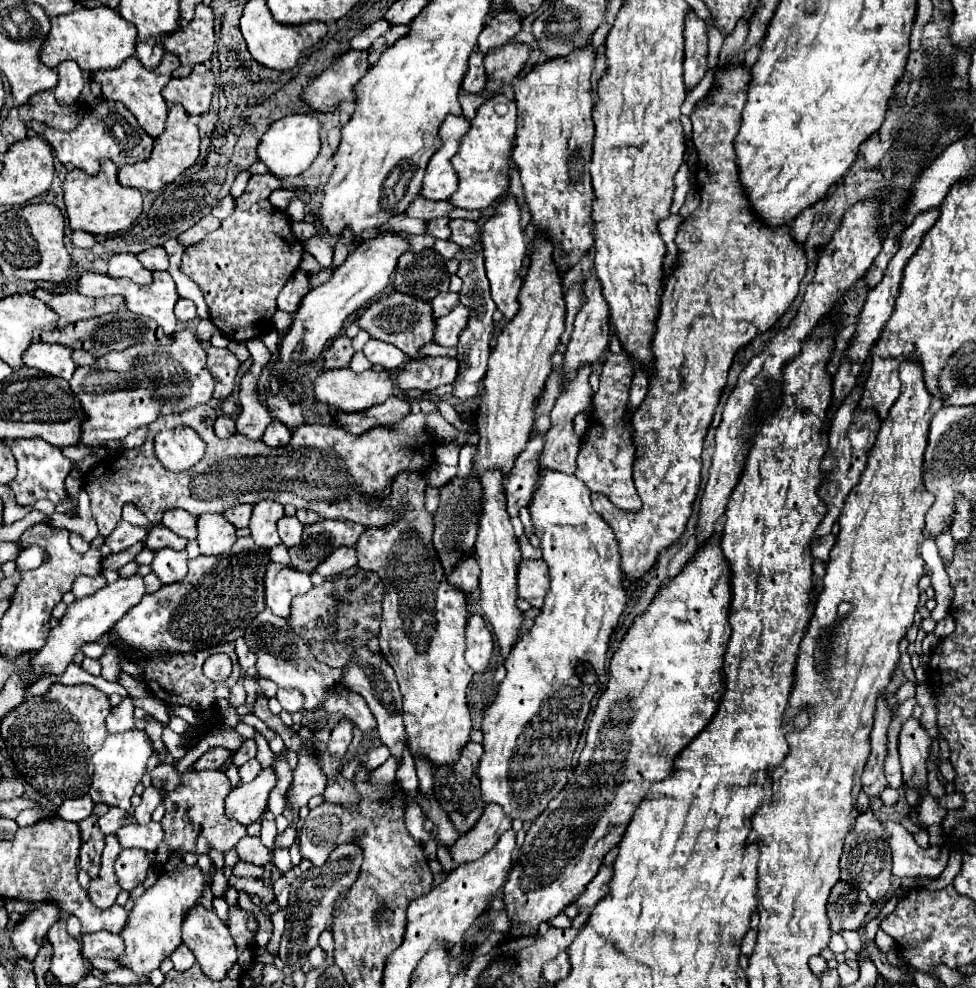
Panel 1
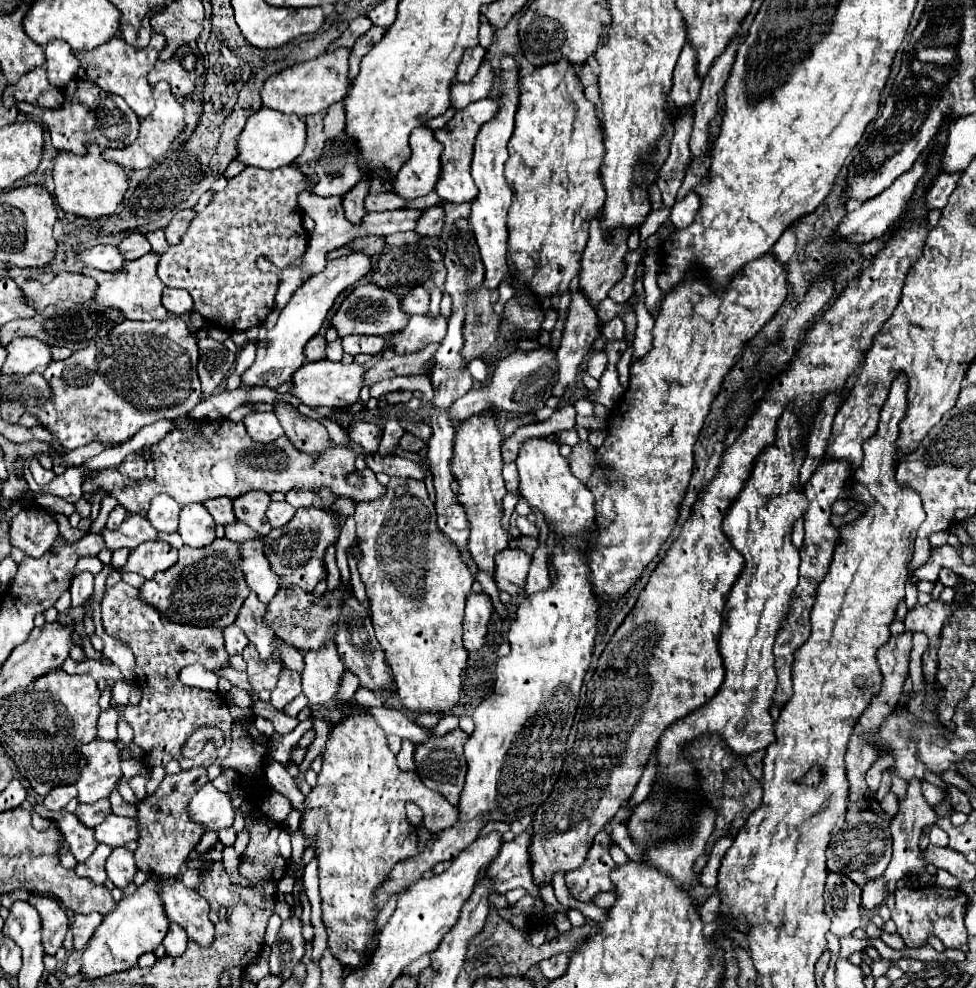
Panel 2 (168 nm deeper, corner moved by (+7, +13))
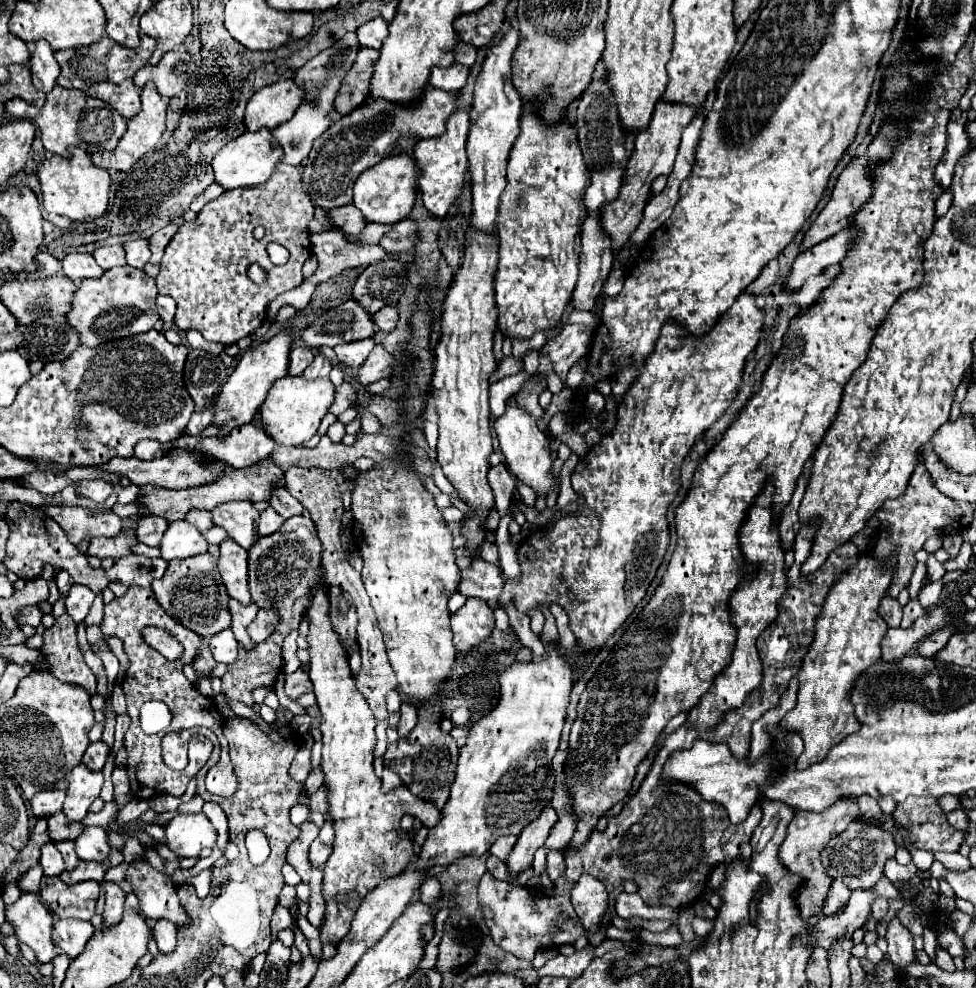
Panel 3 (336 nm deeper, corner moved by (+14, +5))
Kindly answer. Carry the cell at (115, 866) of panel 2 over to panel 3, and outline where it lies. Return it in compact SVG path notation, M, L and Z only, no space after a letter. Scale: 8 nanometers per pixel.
M102 883L106 891L106 909L102 913L102 931L120 923L124 913L124 891L116 883Z

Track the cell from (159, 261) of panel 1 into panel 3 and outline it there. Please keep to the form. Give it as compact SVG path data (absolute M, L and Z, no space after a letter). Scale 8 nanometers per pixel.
M110 245L110 247L100 247L94 251L94 259L102 269L110 269L116 265L126 265L122 245Z

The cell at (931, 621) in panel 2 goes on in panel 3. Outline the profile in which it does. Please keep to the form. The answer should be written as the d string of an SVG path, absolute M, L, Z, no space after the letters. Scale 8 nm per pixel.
M908 601L904 607L904 617L902 617L902 627L910 627L910 623L914 623L914 619L924 615L924 607L920 605L920 601Z

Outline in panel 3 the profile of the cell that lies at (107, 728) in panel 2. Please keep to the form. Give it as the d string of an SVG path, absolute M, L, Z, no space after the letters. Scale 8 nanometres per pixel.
M98 741L98 743L90 743L90 747L84 753L82 763L86 763L86 767L90 767L90 771L102 771L106 759L108 759L108 747L102 741Z

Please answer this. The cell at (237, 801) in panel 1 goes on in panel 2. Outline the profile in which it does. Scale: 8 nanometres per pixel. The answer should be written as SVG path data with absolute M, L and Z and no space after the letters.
M205 783L205 787L201 787L199 793L191 799L189 813L195 823L203 823L209 831L231 827L235 819L229 795L217 791L211 783Z

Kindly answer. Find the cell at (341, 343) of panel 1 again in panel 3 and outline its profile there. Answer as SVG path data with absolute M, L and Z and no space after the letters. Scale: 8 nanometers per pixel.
M292 347L288 375L302 375L302 371L312 363L312 359L314 359L314 351L304 349L304 347Z

